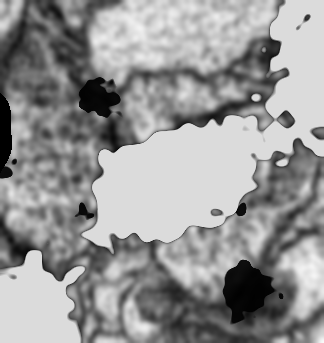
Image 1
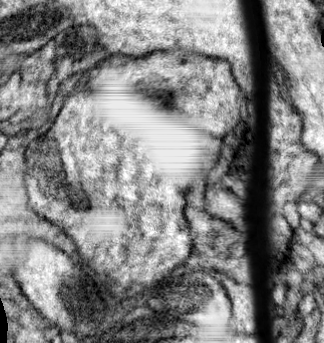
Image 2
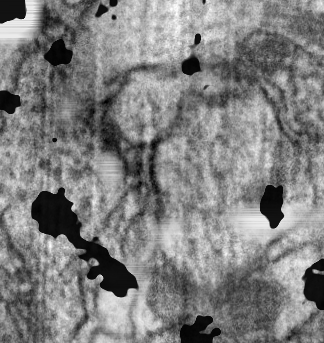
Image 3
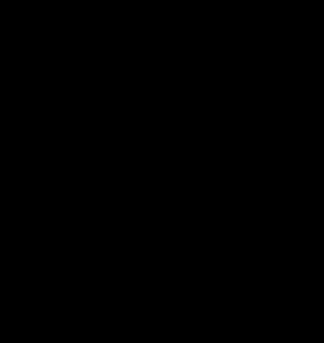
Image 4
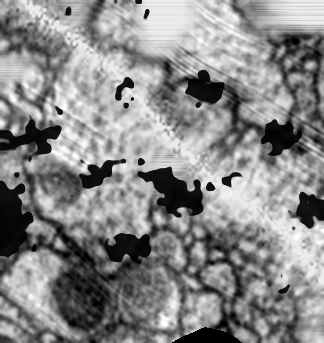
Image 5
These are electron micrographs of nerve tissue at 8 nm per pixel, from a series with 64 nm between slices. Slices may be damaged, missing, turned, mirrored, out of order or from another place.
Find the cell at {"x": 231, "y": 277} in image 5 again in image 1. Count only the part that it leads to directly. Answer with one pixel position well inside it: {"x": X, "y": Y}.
{"x": 108, "y": 265}

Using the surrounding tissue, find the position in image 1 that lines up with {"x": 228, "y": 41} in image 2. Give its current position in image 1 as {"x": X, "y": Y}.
{"x": 132, "y": 53}

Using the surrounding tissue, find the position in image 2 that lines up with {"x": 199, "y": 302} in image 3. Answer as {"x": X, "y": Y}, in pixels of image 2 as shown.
{"x": 139, "y": 297}

